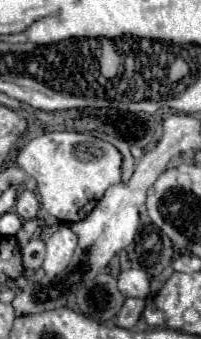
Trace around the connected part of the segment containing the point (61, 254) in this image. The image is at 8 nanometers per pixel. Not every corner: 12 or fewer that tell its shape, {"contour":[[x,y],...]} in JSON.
{"contour":[[65,228],[47,242],[43,270],[61,274],[77,248],[77,236]]}

